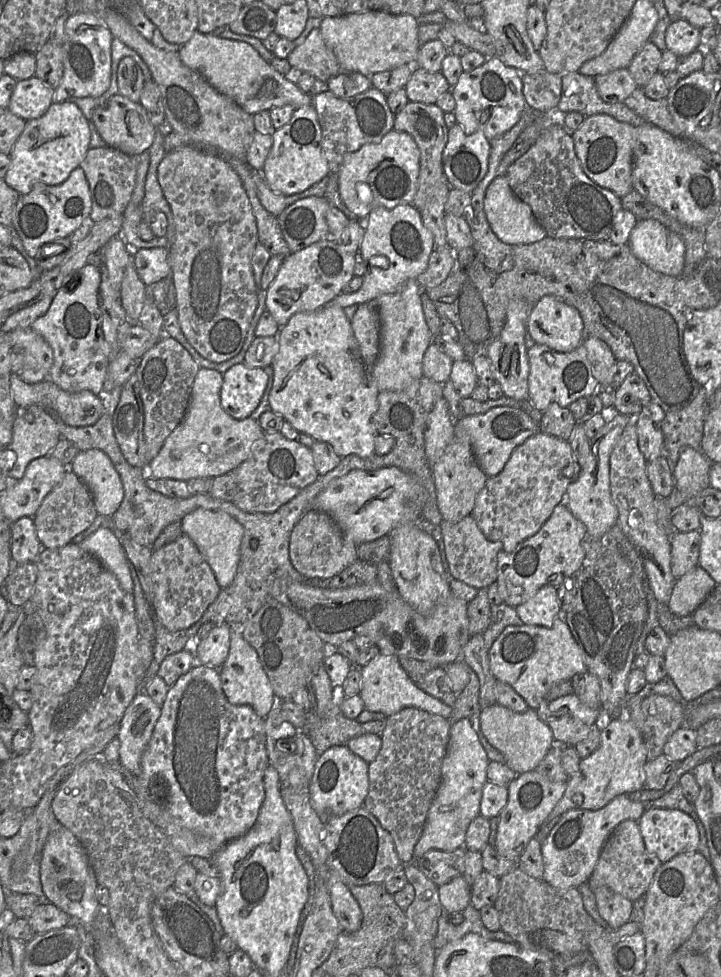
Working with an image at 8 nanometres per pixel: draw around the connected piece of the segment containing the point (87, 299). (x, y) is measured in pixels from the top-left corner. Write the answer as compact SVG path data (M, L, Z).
M87 264L77 275L77 287L69 291L62 286L47 313L37 318L31 328L41 335L53 350L54 362L48 380L67 392L86 390L103 398L111 349L104 336L99 307L101 272L99 268Z

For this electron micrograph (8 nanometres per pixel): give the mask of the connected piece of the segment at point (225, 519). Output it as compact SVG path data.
M197 509L182 518L181 527L183 534L194 542L210 566L219 587L228 587L236 575L240 560L242 526L225 512Z

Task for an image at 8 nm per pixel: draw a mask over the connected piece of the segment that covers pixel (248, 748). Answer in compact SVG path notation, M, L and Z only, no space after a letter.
M195 664L169 687L160 710L161 713L153 729L150 742L142 756L140 774L134 778L134 788L139 799L138 808L161 832L164 827L179 826L209 837L218 843L228 843L244 835L254 825L265 799L263 779L265 769L269 765L265 719L260 718L248 705L231 704L222 690L218 669L201 664Z

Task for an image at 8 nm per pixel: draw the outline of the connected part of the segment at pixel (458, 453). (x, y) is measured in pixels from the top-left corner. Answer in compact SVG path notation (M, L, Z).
M454 437L438 461L432 466L437 505L444 522L456 522L471 515L476 497L483 489L488 476L477 464L471 445Z

